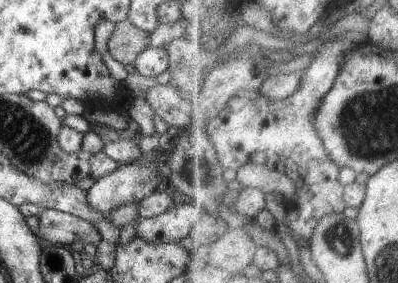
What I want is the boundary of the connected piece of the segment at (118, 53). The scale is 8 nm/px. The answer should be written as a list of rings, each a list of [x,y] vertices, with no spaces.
[[[127,20],[114,24],[113,35],[107,43],[109,53],[123,65],[133,64],[133,61],[137,60],[137,55],[140,55],[143,49],[149,48],[150,34],[137,29]]]

